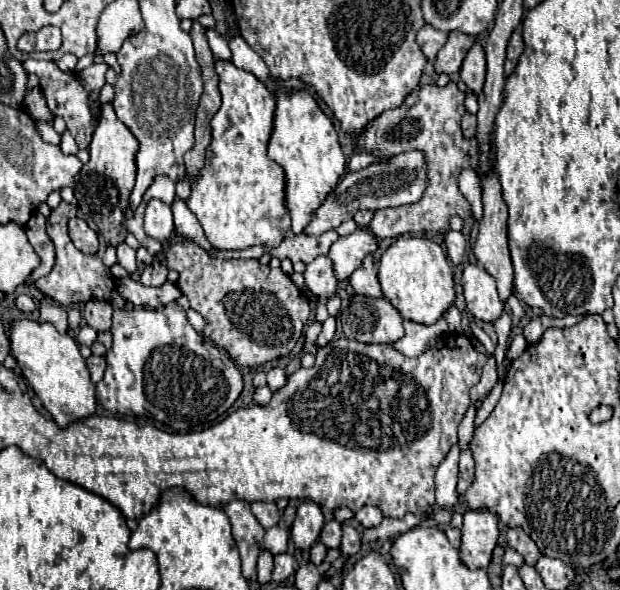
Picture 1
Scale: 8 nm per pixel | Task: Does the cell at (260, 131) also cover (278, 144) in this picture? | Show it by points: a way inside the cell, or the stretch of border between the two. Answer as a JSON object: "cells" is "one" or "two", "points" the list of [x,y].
{"cells":"two","points":[[275,93],[277,108],[275,109],[273,132],[269,139],[267,151],[268,156],[283,168],[285,207],[289,212],[292,223]]}

